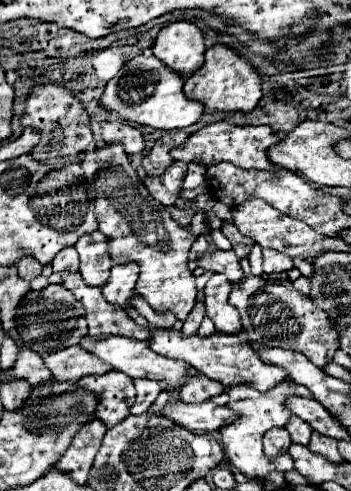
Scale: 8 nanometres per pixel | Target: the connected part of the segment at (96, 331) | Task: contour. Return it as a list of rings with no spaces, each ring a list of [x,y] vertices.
[[[64,271],[64,287],[70,289],[74,297],[84,305],[90,337],[104,339],[110,335],[122,335],[136,341],[150,339],[148,327],[134,323],[124,311],[116,311],[116,307],[106,303],[102,291],[98,287],[88,287],[78,273]]]

